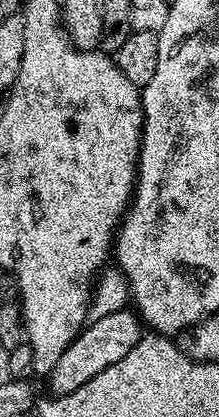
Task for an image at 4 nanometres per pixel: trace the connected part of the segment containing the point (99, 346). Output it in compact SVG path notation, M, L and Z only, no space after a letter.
M122 308L107 316L93 319L83 327L81 333L74 338L56 362L56 367L50 372L48 383L55 397L70 395L77 388L83 387L93 376L99 375L104 368L111 367L117 361L128 356L139 339L139 315L130 308Z

